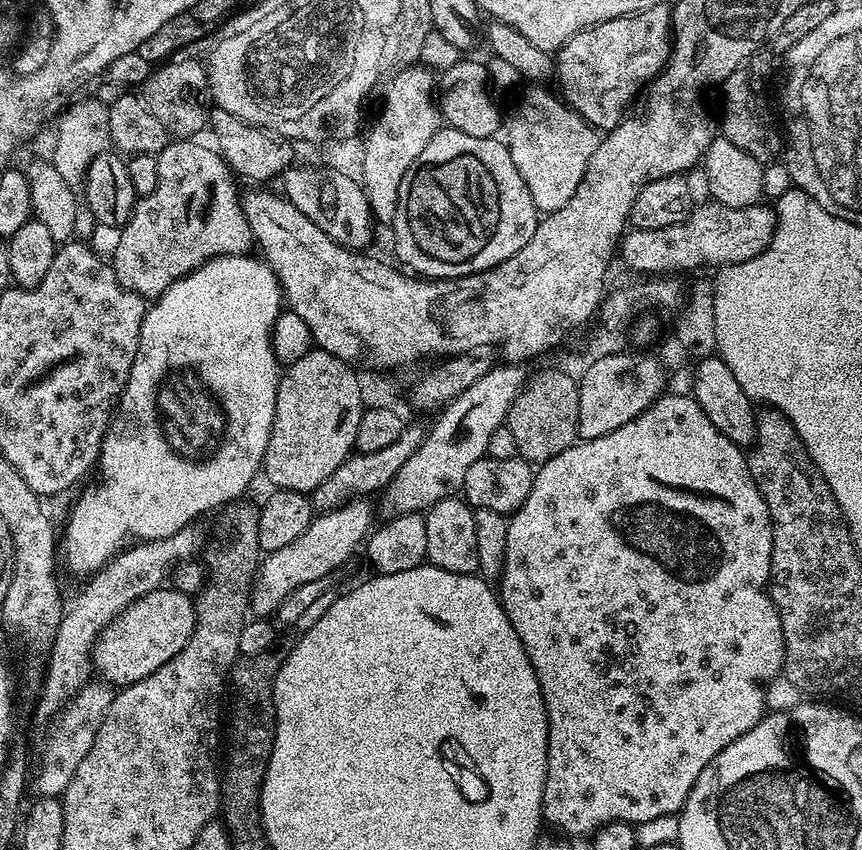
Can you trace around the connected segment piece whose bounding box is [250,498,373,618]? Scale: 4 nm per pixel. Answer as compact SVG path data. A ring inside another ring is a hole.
M364 498L351 500L343 508L333 512L319 513L312 525L290 546L267 553L261 559L258 575L250 593L250 608L257 617L268 618L275 613L276 607L298 586L331 577L335 568L340 568L356 552L356 547L365 543L372 524L372 508Z

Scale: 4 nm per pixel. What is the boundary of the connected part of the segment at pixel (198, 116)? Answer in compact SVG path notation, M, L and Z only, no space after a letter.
M173 58L159 66L153 67L142 85L142 99L144 105L166 126L169 134L176 138L192 138L197 134L195 132L205 131L206 128L206 108L204 112L204 100L206 104L206 89L208 87L208 73L205 65L196 60L180 60L184 58Z

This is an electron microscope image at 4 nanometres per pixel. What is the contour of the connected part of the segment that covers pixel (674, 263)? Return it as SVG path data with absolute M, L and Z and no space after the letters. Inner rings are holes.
M715 202L701 203L682 222L662 226L658 230L632 228L625 231L618 256L628 268L640 274L676 274L700 268L703 264L737 264L754 258L772 240L776 232L776 213L771 207L763 208L757 202L751 208L731 208Z

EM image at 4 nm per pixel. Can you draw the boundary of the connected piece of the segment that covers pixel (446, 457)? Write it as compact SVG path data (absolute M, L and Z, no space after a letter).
M508 362L503 366L505 368L493 366L486 374L482 374L482 378L474 382L474 386L462 390L462 394L458 394L456 399L439 413L440 421L432 429L430 427L427 429L424 440L420 443L420 449L410 454L410 458L406 458L402 470L398 470L398 474L394 474L387 488L383 489L384 508L388 514L423 513L439 500L455 496L463 489L466 470L470 470L470 466L474 466L476 460L484 459L490 446L490 434L505 427L510 406L514 398L518 398L526 383L526 375L524 376L523 370L520 369L523 367L519 363Z

